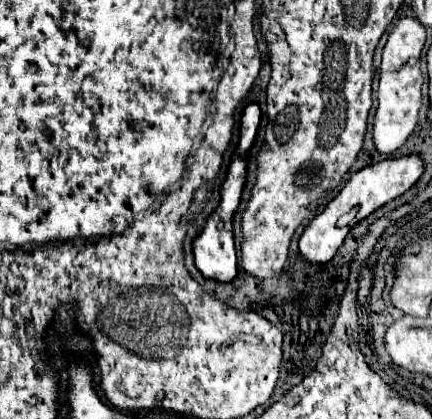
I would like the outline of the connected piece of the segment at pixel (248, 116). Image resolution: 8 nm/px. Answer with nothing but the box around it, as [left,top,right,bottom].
[238,103,260,155]

